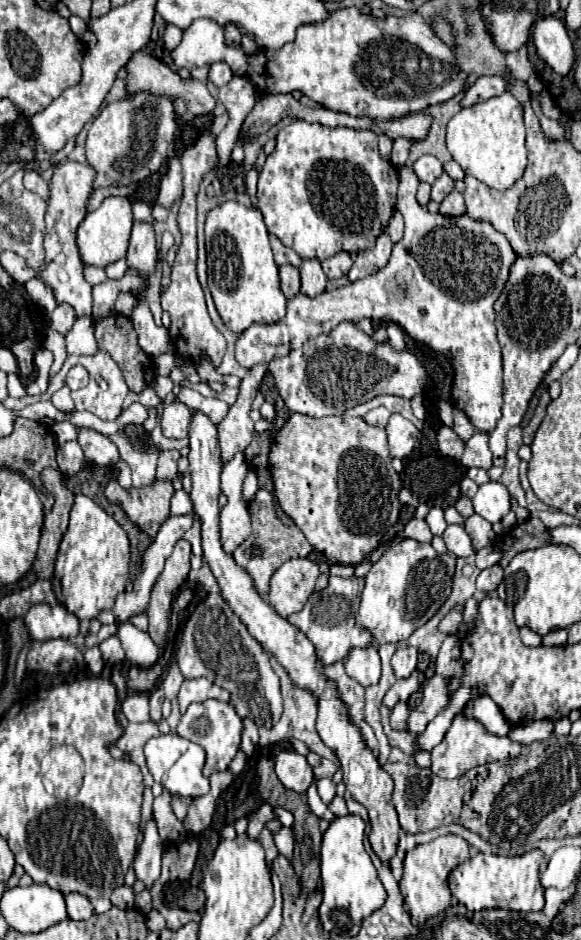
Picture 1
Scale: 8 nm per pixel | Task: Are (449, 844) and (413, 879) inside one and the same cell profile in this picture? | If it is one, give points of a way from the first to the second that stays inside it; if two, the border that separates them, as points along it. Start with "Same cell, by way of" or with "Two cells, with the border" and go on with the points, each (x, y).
Same cell, by way of (436, 847), (417, 870)

